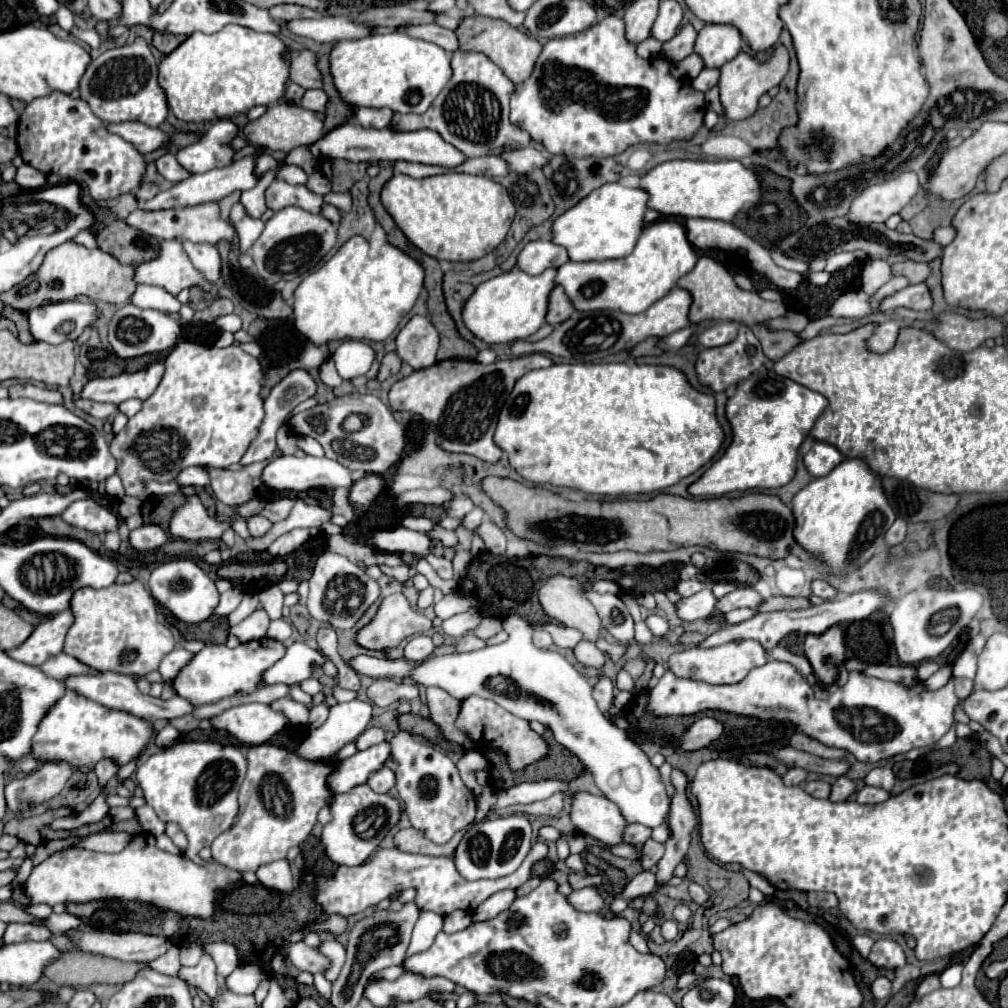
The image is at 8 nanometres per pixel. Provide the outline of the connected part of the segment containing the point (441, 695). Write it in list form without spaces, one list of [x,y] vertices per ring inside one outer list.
[[[427,687],[427,705],[429,705],[429,713],[431,713],[431,721],[439,727],[441,735],[447,741],[459,743],[465,749],[473,749],[473,741],[467,739],[455,725],[455,715],[459,711],[461,701],[457,701],[455,697],[449,697],[449,693],[445,693],[439,687]]]

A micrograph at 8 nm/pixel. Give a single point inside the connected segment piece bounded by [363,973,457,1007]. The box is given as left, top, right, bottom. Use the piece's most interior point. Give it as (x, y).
(411, 986)

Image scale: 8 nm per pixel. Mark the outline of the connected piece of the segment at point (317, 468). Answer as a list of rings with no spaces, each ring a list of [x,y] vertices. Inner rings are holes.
[[[275,457],[261,473],[263,485],[277,491],[307,491],[313,487],[351,487],[351,471],[327,457]]]

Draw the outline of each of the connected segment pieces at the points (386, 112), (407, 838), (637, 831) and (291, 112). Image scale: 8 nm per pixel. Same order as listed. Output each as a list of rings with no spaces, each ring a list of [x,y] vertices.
[[[359,107],[355,113],[355,121],[367,129],[385,129],[385,127],[389,127],[391,117],[393,117],[393,111],[387,107],[385,109]]]
[[[413,827],[401,829],[395,835],[395,847],[399,851],[407,851],[407,853],[423,853],[423,855],[435,855],[435,857],[451,855],[455,845],[457,845],[457,839],[447,845],[435,845],[425,837],[425,833],[421,833],[419,829],[413,829]]]
[[[633,823],[633,825],[629,825],[629,827],[625,829],[625,843],[629,843],[629,845],[641,847],[649,837],[651,837],[651,829],[645,827],[645,825]]]
[[[275,103],[267,109],[267,113],[263,117],[259,117],[257,121],[249,121],[243,127],[243,135],[255,145],[255,147],[267,147],[271,151],[285,151],[289,153],[295,147],[301,145],[311,145],[313,141],[317,141],[323,135],[323,113],[315,113],[315,111],[307,111],[299,105],[289,105],[289,103]]]

